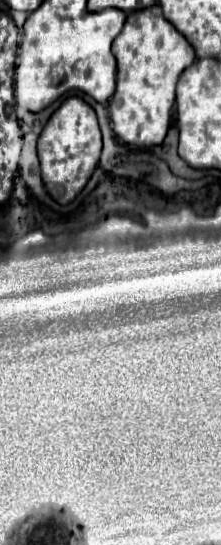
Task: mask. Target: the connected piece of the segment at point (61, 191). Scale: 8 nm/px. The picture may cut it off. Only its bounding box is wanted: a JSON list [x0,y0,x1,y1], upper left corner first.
[39,96,101,204]

